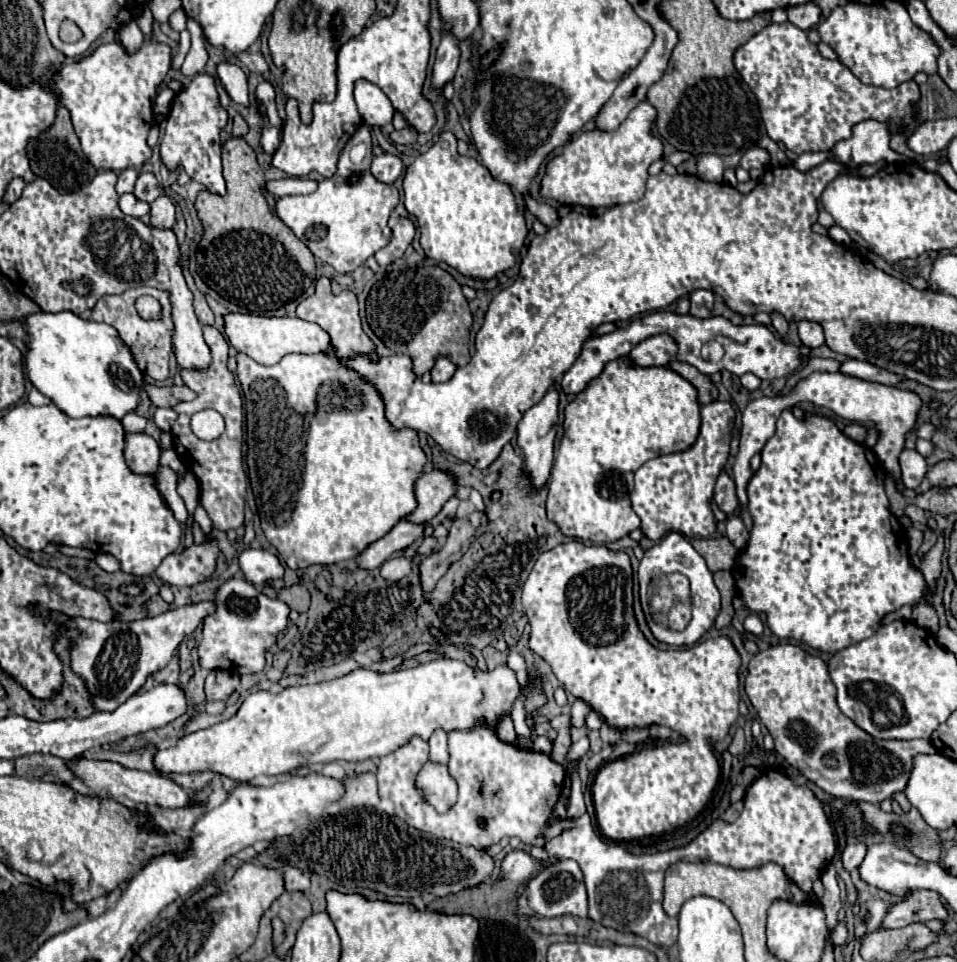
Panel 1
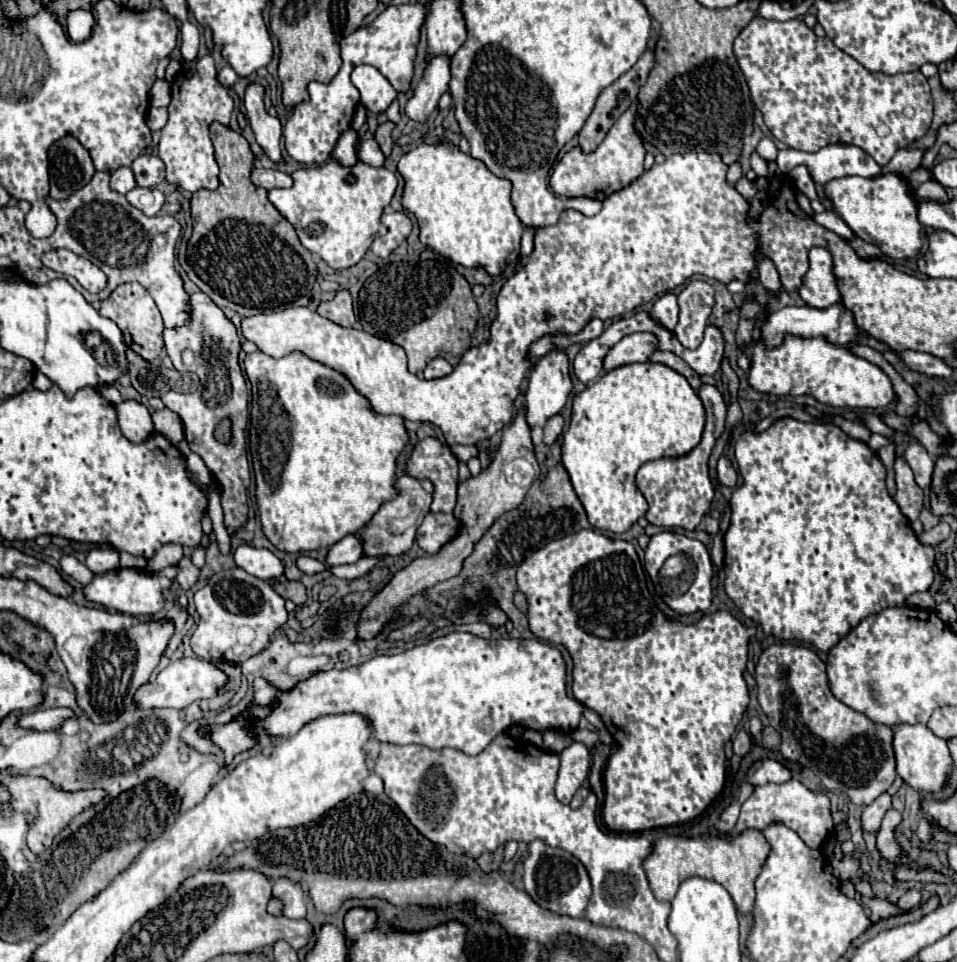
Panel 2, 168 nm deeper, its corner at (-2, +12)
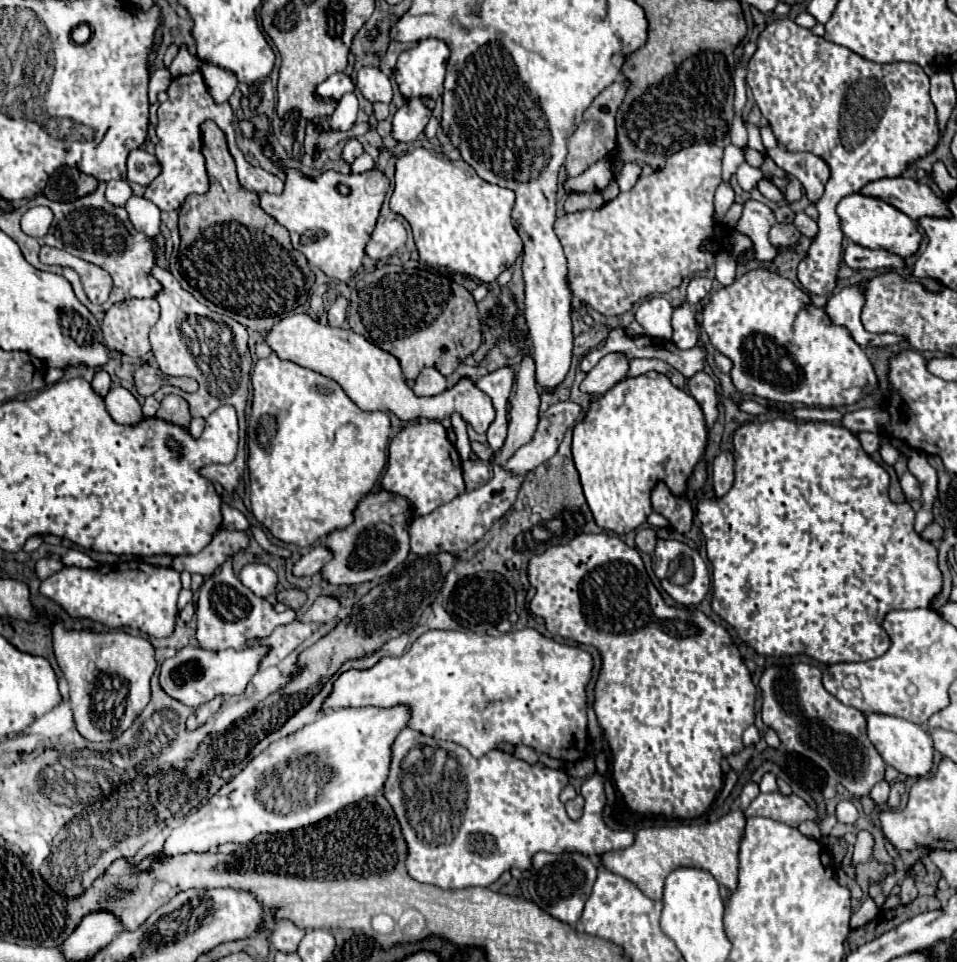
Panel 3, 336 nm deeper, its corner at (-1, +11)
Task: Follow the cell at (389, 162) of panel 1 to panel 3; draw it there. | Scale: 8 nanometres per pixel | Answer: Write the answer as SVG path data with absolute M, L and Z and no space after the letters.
M350 139L348 143L346 143L346 147L344 147L344 151L342 151L342 159L346 161L346 163L352 163L356 157L360 157L364 153L364 147L362 147L362 143L358 141L358 139Z

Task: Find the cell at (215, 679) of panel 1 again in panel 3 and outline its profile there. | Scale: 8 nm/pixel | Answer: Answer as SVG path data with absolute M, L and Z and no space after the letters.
M214 697L212 701L208 701L208 703L200 705L200 707L196 709L196 719L198 719L198 725L206 723L206 719L208 719L208 717L212 717L212 715L220 709L220 705L222 705L222 697Z

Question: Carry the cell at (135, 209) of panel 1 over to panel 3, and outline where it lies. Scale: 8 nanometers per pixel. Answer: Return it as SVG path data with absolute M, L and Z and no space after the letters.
M132 195L124 207L136 231L142 231L150 237L156 237L160 233L160 209L150 199Z

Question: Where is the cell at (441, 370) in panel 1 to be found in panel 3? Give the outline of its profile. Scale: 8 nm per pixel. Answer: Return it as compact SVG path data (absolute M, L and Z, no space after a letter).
M422 369L422 373L418 375L416 379L416 385L414 385L414 393L416 395L438 395L446 389L446 377L442 373L438 373L438 369Z

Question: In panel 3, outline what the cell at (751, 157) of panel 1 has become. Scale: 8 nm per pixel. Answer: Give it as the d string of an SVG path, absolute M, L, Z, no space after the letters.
M722 181L716 189L716 199L714 199L714 207L716 207L716 221L722 221L724 213L728 211L728 207L734 203L734 189L730 187L728 181Z

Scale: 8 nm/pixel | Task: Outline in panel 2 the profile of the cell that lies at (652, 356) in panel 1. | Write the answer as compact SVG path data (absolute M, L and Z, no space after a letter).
M639 332L639 336L625 336L623 340L619 340L619 344L615 344L607 352L603 360L603 370L609 372L625 364L645 362L653 350L655 350L655 336L651 336L649 332Z

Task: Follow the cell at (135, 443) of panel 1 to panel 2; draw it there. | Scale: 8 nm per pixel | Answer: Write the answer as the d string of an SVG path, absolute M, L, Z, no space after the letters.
M123 400L121 404L115 404L115 410L119 428L131 442L143 442L153 432L151 412L143 404L135 400Z

